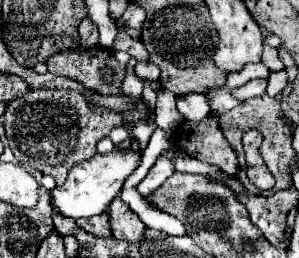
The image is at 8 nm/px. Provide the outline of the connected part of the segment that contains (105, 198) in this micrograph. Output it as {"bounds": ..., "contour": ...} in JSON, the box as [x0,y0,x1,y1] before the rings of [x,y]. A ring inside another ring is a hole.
{"bounds":[50,150,140,218],"contour":[[[130,150],[130,152],[112,152],[108,156],[100,156],[94,154],[90,160],[84,160],[80,164],[76,164],[70,172],[68,178],[62,186],[56,186],[50,190],[50,202],[52,208],[66,216],[66,218],[90,218],[96,214],[106,212],[108,204],[118,196],[124,180],[136,170],[136,166],[140,164],[140,152],[138,150]]]}

